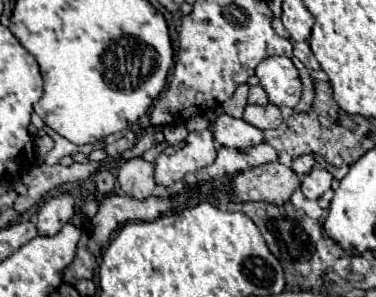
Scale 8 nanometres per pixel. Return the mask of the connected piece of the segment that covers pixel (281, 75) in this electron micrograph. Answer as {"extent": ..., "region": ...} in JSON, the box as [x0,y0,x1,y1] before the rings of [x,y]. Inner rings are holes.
{"extent":[257,57,303,107],"region":[[[267,57],[257,67],[257,77],[261,79],[261,87],[269,95],[269,101],[277,107],[295,107],[299,103],[303,85],[299,79],[299,71],[295,69],[289,57]]]}

